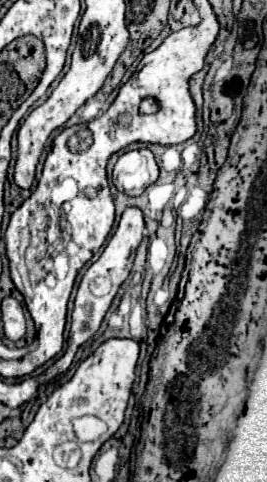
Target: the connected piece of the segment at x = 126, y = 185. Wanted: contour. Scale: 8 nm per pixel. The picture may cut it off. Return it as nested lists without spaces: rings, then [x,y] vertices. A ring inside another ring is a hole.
[[[149,149],[125,151],[113,167],[113,183],[119,191],[135,197],[141,195],[159,177],[159,167]]]

